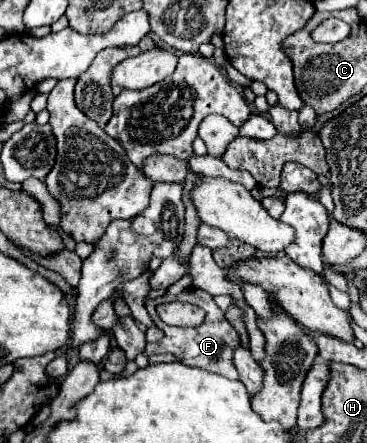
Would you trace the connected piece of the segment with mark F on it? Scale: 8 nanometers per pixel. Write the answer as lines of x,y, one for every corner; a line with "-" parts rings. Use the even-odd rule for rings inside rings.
191,286
191,288
183,290
183,292
177,294
177,296
161,296
161,298
155,298
155,300
147,300
145,306
147,306
147,312
149,312
151,320
155,322
155,326
161,328
163,334
165,334
163,340
159,340
159,342
155,342
155,344
149,344
149,346
145,348
145,352
143,352
145,356
157,354
157,352
161,352
161,350
163,350
163,352
171,352
171,354
173,354
179,362
183,362
185,366
197,366
197,368
203,368
203,370
207,370
207,372
221,374
221,376
225,376
225,378
229,378
229,380
239,380
239,374
237,374
237,370
235,370
235,366
233,366
233,354
235,354
235,350
237,350
237,346
239,346
239,334
237,334
237,332
233,330
233,326
225,320
223,310
215,304
215,300
213,300
211,294
207,294
205,290
199,290
199,288
193,288
193,286
-
171,300
191,302
191,304
203,308
203,310
207,312
203,324
197,326
197,328
177,328
177,326
167,326
167,324
163,324
163,322
159,320
157,312
155,312
155,308
157,308
159,304
171,302

